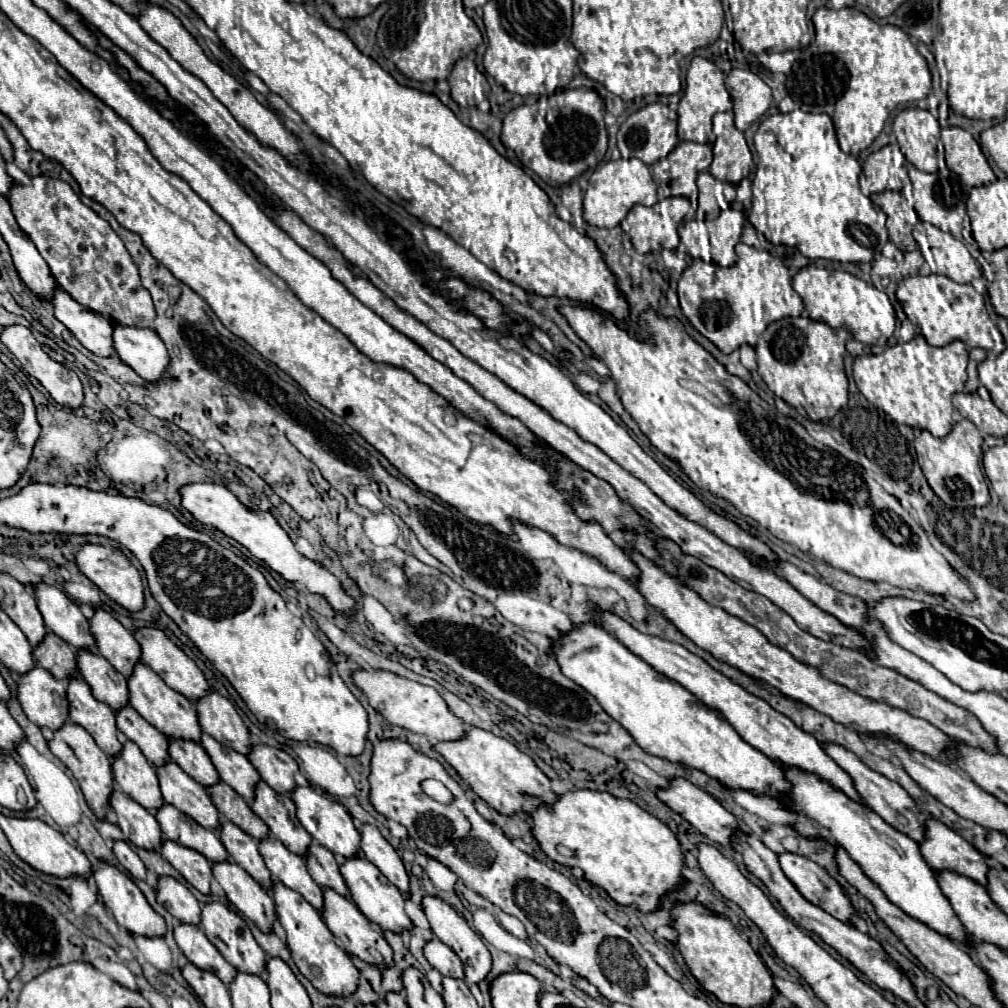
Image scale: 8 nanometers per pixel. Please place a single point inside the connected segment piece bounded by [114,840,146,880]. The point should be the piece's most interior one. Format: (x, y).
(128, 858)

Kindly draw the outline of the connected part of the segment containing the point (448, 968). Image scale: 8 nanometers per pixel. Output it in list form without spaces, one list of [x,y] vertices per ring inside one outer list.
[[[432,938],[426,946],[424,946],[424,956],[426,960],[442,974],[442,976],[454,976],[454,978],[464,978],[464,966],[460,962],[460,958],[456,956],[456,952],[452,948],[448,948],[444,942],[440,942],[438,938]]]

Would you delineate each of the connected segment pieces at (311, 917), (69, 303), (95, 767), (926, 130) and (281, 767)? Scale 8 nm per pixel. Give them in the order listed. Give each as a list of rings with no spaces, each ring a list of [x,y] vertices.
[[[274,880],[272,884],[272,894],[274,894],[278,922],[286,930],[288,950],[298,970],[324,994],[342,994],[342,996],[352,994],[358,986],[358,970],[348,958],[348,954],[334,942],[334,936],[322,922],[320,912],[312,904],[308,904],[302,898],[302,894],[286,888],[278,880]]]
[[[58,290],[50,302],[54,316],[96,356],[118,356],[114,350],[114,328],[112,324],[98,316],[96,312],[74,302],[64,290]]]
[[[66,722],[62,728],[54,730],[52,738],[48,740],[48,748],[50,752],[74,774],[74,778],[78,780],[82,794],[88,802],[88,806],[94,810],[94,814],[98,818],[104,818],[104,810],[108,806],[108,798],[112,794],[112,770],[110,770],[110,758],[94,744],[94,738],[78,724]]]
[[[902,110],[893,121],[892,130],[902,148],[902,154],[910,164],[922,172],[940,174],[940,180],[950,177],[940,139],[941,127],[928,110]]]
[[[252,744],[246,758],[258,770],[260,778],[276,792],[290,792],[296,788],[294,774],[298,772],[296,760],[284,750],[270,748],[266,744]]]

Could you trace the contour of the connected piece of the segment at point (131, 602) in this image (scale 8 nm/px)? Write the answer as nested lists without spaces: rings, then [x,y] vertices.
[[[84,544],[76,554],[76,566],[104,594],[108,594],[114,602],[118,602],[128,612],[136,612],[136,610],[144,608],[144,588],[142,588],[140,572],[118,548],[106,548],[100,544]]]

